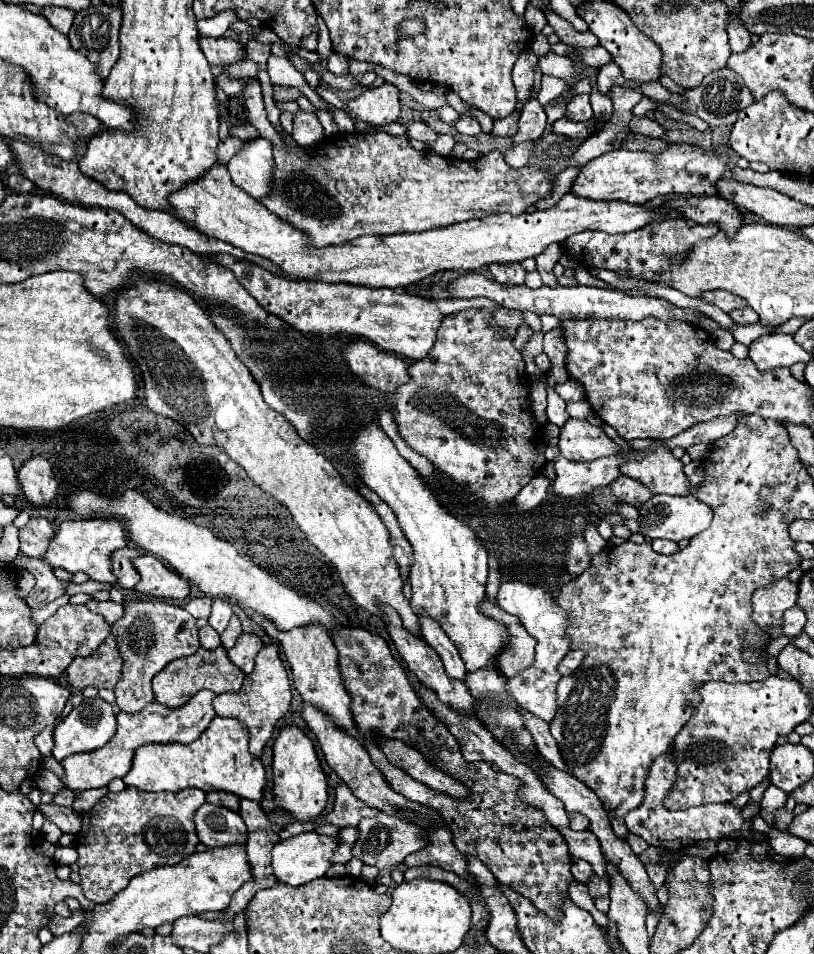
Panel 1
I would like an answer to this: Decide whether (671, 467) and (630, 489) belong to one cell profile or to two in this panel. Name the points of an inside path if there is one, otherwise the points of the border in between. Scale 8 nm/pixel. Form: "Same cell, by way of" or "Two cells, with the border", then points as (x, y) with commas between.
Two cells, with the border (622, 475), (638, 480), (649, 488), (654, 495)

